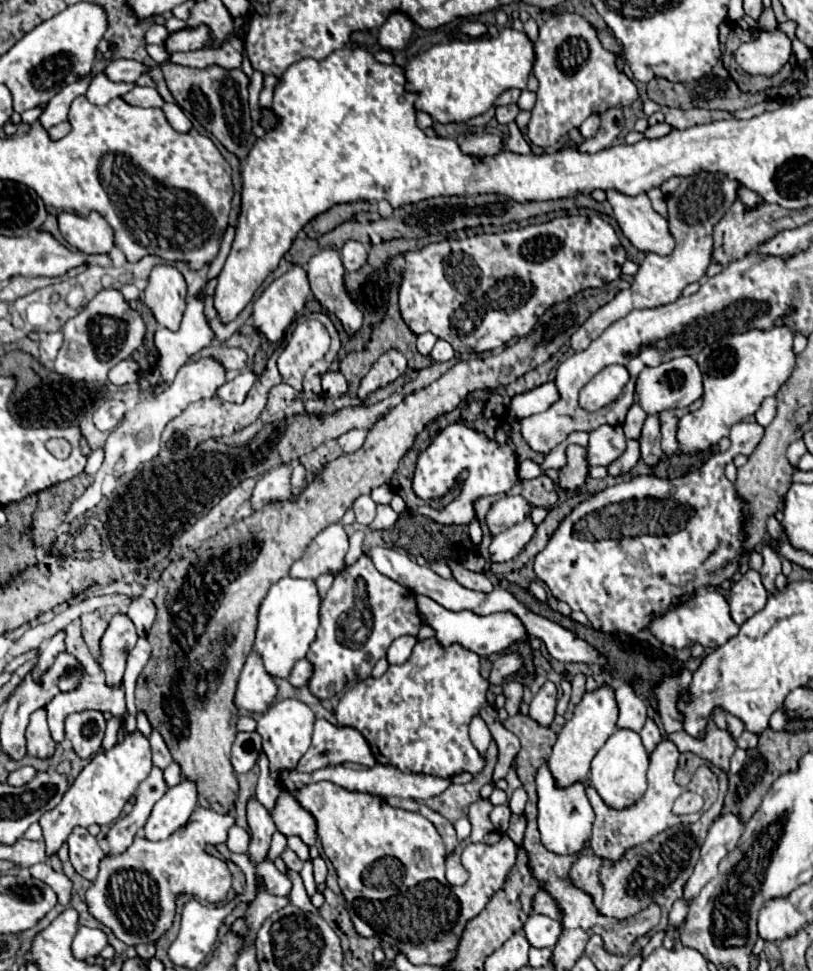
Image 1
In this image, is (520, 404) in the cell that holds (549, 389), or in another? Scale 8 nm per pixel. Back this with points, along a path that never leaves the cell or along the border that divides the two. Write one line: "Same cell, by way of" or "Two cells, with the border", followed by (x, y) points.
Same cell, by way of (534, 396)

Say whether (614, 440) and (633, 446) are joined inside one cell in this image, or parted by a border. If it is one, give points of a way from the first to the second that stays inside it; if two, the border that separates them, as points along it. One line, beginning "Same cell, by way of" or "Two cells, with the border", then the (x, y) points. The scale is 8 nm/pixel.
Two cells, with the border (608, 468), (610, 464), (613, 464), (613, 461), (616, 461), (625, 452), (628, 440)

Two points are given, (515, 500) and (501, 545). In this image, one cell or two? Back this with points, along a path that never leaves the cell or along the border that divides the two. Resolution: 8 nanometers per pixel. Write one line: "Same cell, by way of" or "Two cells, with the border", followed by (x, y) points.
Two cells, with the border (492, 536), (499, 535), (499, 533), (513, 528), (513, 525), (520, 524), (521, 521), (525, 521), (530, 516)

